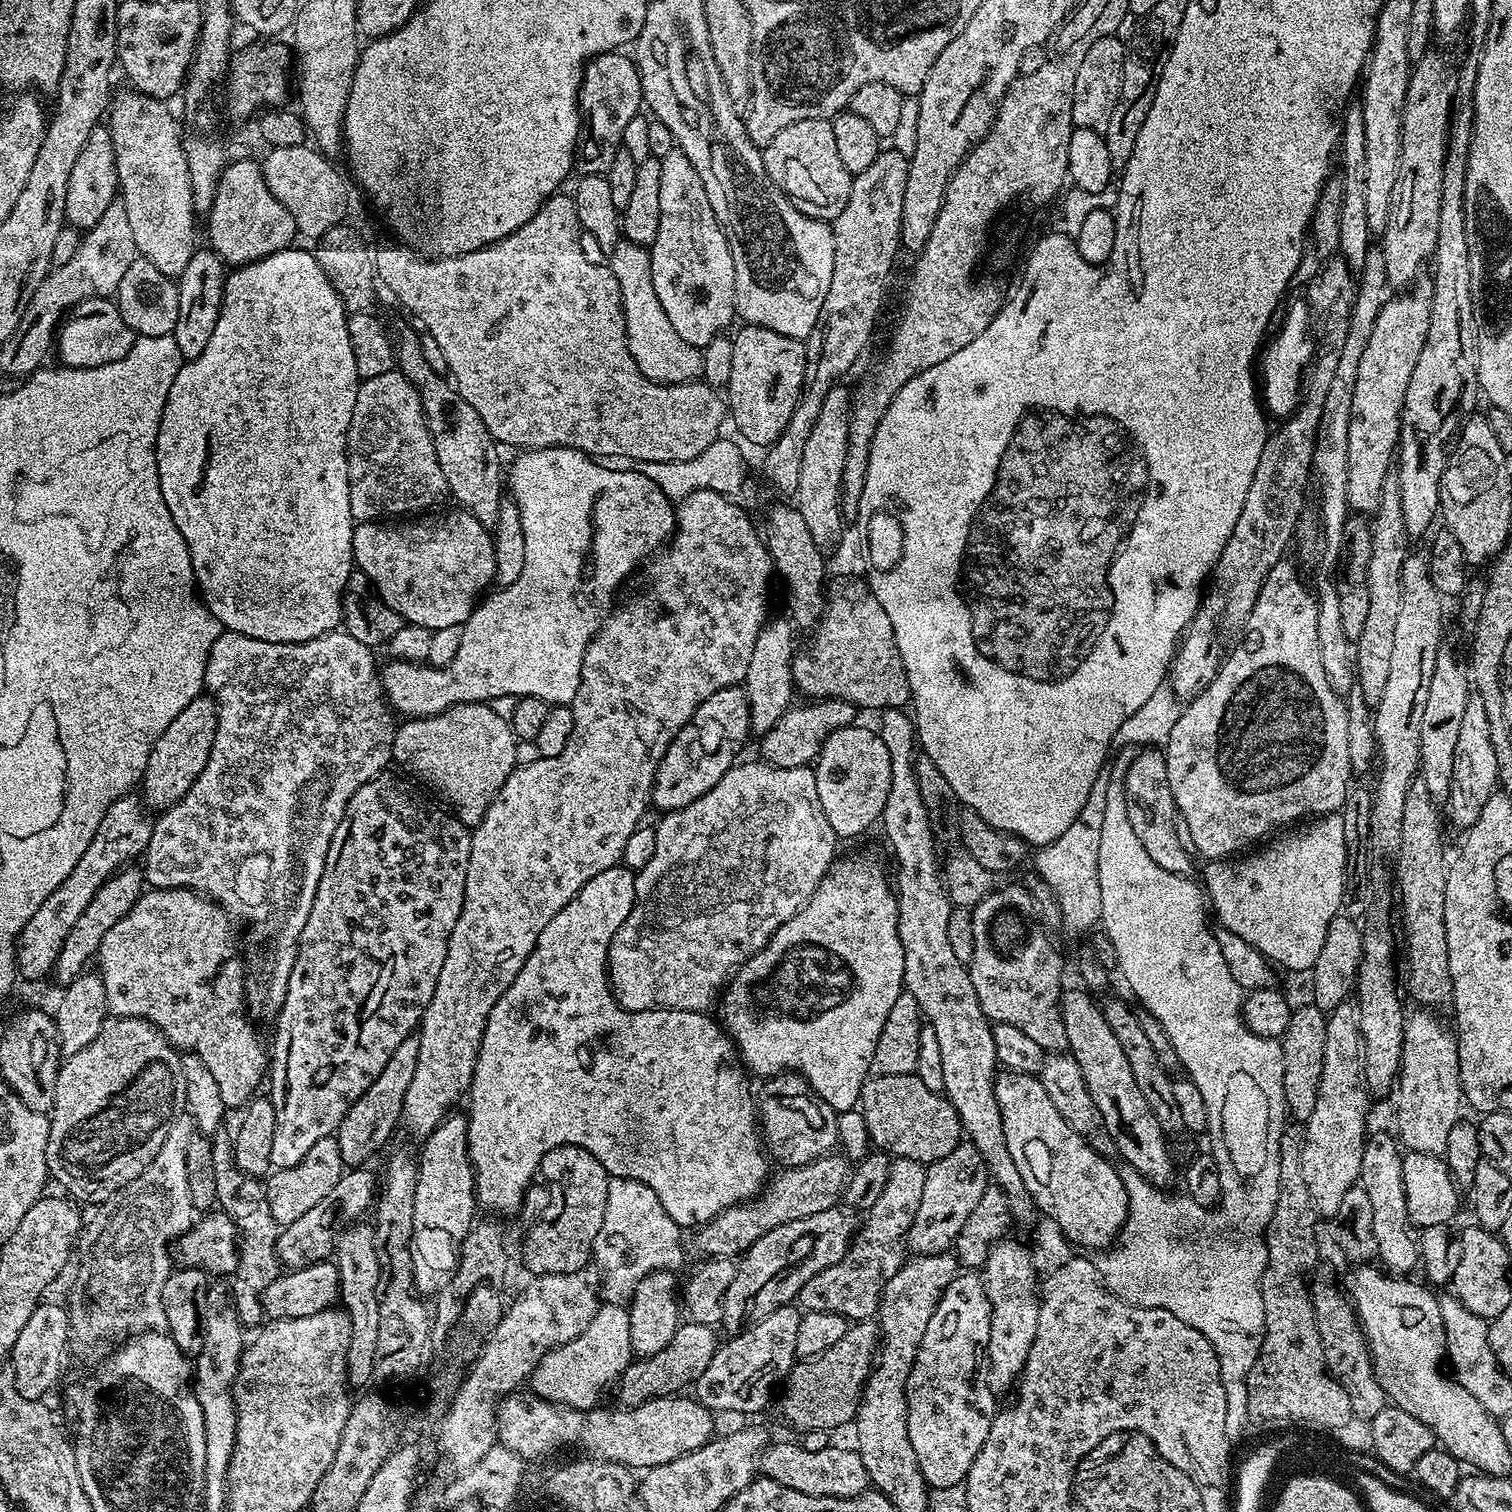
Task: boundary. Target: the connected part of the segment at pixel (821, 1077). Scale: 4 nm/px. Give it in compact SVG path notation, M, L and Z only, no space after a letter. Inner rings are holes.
M864 852L858 853L857 856L843 856L832 861L822 882L816 887L810 899L794 914L794 918L790 918L782 926L778 926L778 930L769 938L768 945L755 952L745 964L740 965L722 996L725 1020L723 1023L726 1025L728 1035L734 1041L735 1051L738 1053L743 1067L749 1073L757 1072L760 1078L776 1076L785 1070L799 1072L808 1081L813 1092L819 1094L837 1114L844 1114L851 1108L853 1111L859 1105L860 1091L872 1071L872 1059L874 1050L878 1046L878 1034L882 1034L882 1026L886 1023L886 1018L890 1015L890 1010L894 1006L894 1001L898 999L898 994L905 991L904 951L902 942L898 938L898 906L893 885L890 880L888 884L887 878L884 877L883 866L874 857L867 856ZM756 984L761 984L764 988L752 992L755 990Z

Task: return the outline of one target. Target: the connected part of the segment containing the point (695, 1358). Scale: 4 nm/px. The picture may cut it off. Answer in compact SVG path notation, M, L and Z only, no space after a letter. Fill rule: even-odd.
M683 1323L675 1332L670 1345L658 1354L635 1359L618 1378L618 1396L623 1407L636 1407L654 1397L675 1395L684 1386L693 1385L702 1371L706 1370L710 1359L718 1347L715 1329L708 1324Z

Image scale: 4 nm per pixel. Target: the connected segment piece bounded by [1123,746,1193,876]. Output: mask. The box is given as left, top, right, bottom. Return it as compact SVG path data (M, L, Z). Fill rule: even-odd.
M1148 746L1137 752L1140 753L1129 759L1123 779L1126 814L1130 818L1130 826L1134 826L1134 834L1138 834L1142 846L1146 846L1146 854L1150 854L1152 861L1158 862L1162 870L1188 876L1191 873L1193 853L1182 835L1182 824L1178 819L1174 794L1170 794L1166 758L1163 751L1156 746Z

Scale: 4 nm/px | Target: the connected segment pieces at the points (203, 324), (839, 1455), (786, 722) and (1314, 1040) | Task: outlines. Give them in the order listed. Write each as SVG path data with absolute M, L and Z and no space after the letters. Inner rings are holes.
M197 247L190 258L184 273L178 277L180 285L180 317L172 331L174 342L178 342L178 350L185 361L198 358L202 350L206 350L206 342L210 342L210 334L214 334L214 326L220 317L220 307L224 301L224 282L226 265L220 255L211 247Z
M772 1442L760 1453L758 1468L767 1479L778 1482L782 1486L790 1486L790 1490L798 1490L798 1494L854 1498L869 1491L870 1488L866 1466L862 1466L859 1451L852 1448L848 1450L829 1446L822 1450L809 1451L800 1442L796 1444Z
M826 696L813 699L808 704L793 703L792 707L774 722L769 732L759 737L760 752L763 763L772 764L775 768L782 766L808 766L817 759L823 744L835 731L853 725L858 715L856 705L837 696Z
M1310 1002L1305 1004L1293 1009L1287 1030L1280 1037L1283 1052L1282 1097L1289 1117L1298 1124L1307 1123L1314 1112L1318 1082L1322 1076L1323 1047L1326 1046L1327 1015Z

